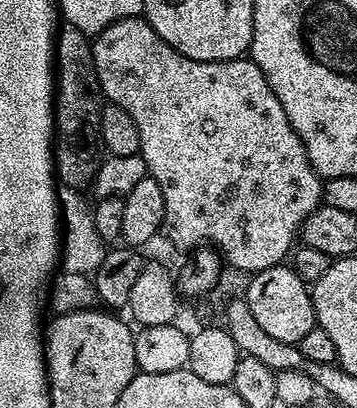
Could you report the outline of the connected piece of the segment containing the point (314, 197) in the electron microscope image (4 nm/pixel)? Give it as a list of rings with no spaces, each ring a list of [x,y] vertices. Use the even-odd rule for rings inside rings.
[[[142,16],[116,20],[111,26],[100,31],[93,39],[92,45],[96,76],[100,80],[105,101],[124,108],[124,112],[128,112],[128,116],[136,120],[136,128],[140,128],[140,153],[147,175],[154,178],[156,184],[160,184],[160,192],[164,192],[164,226],[167,231],[170,229],[171,240],[178,246],[190,246],[189,248],[198,248],[205,244],[218,251],[227,267],[235,266],[236,269],[243,270],[246,276],[258,274],[264,268],[283,265],[295,249],[304,220],[308,220],[308,216],[317,206],[323,205],[324,182],[312,168],[300,136],[296,136],[292,124],[288,124],[288,116],[284,116],[284,108],[280,100],[276,100],[276,92],[272,92],[264,72],[260,72],[258,65],[246,56],[227,62],[192,60],[169,46]]]

